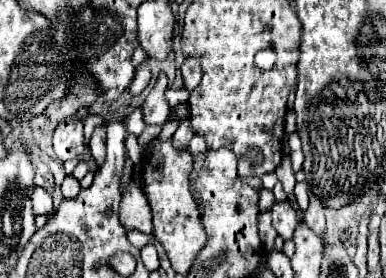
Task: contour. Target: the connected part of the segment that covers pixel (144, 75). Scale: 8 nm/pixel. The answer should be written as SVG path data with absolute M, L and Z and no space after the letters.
M143 62L141 66L135 68L135 76L133 76L131 84L129 84L129 92L131 92L133 96L141 94L149 84L149 80L151 80L151 70L149 70L149 66Z

